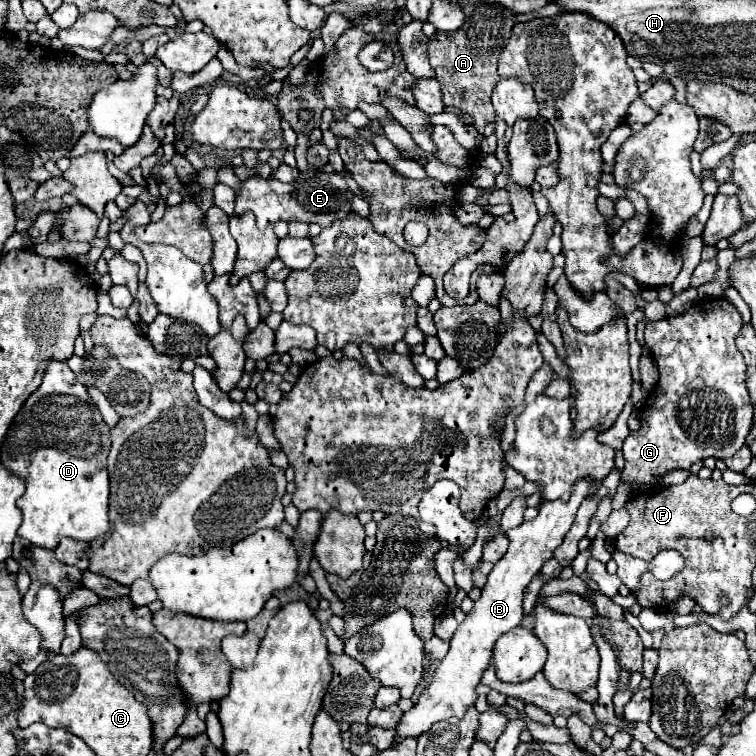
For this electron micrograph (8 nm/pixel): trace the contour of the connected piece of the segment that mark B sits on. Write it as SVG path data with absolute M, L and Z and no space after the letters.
M582 479L580 483L576 483L574 493L568 503L564 503L561 499L541 503L536 519L524 521L520 527L508 531L506 537L510 539L510 547L506 555L494 565L492 573L488 575L488 583L482 587L480 599L474 601L472 611L468 611L466 619L458 625L450 641L448 655L440 661L440 665L432 673L432 683L420 693L416 705L400 717L392 747L400 745L408 737L418 739L422 733L430 731L430 727L438 721L444 721L450 717L462 719L466 709L476 703L476 697L478 697L476 687L482 679L482 673L492 663L494 643L498 641L502 633L520 625L522 615L524 615L524 607L522 607L524 589L530 583L530 579L542 569L544 561L552 559L554 549L560 547L590 485L592 483L588 483L588 479Z

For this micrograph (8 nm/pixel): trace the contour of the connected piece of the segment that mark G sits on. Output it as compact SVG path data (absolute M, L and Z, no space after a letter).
M704 299L692 305L686 313L676 317L664 317L656 323L648 323L644 329L646 345L650 347L652 357L656 359L660 379L656 389L652 389L640 419L640 429L632 431L622 447L626 467L622 471L622 481L636 483L642 491L650 491L658 477L674 469L690 469L692 463L706 457L728 459L738 449L744 447L744 441L754 423L754 403L746 387L746 363L742 353L736 347L736 335L742 329L742 317L728 299Z

